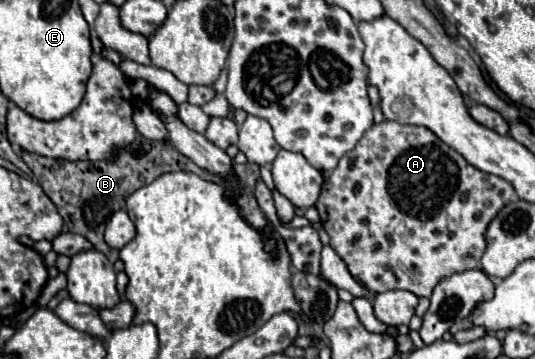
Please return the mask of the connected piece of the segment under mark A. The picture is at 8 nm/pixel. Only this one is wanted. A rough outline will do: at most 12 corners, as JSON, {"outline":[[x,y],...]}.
{"outline":[[372,125],[326,177],[370,291],[480,267],[512,195],[430,129]]}

